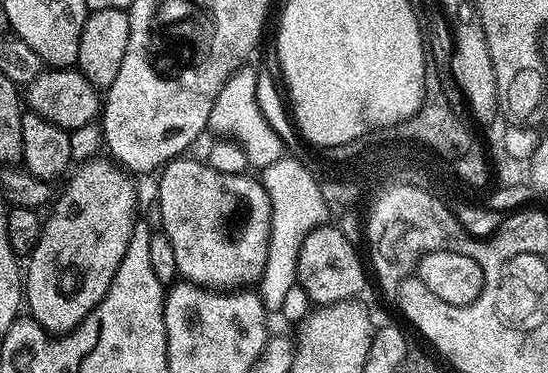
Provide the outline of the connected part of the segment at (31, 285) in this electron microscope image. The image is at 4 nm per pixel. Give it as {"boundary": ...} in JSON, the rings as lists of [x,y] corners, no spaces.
{"boundary":[[[90,161],[73,170],[75,173],[70,186],[59,197],[57,194],[49,210],[50,217],[48,213],[42,222],[40,243],[36,243],[30,253],[30,266],[27,264],[24,269],[24,301],[29,316],[51,335],[71,333],[106,298],[108,287],[116,275],[116,267],[120,267],[120,259],[124,259],[124,251],[128,251],[128,239],[136,220],[134,185],[121,168],[110,169],[111,162],[106,161]]]}

